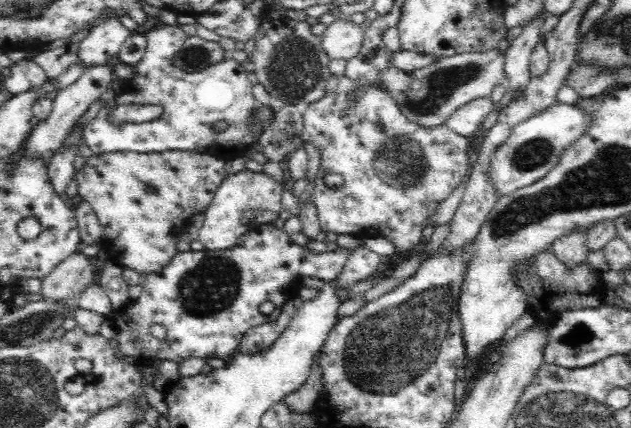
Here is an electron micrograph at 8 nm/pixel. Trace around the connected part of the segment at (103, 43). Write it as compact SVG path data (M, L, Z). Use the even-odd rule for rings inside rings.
M118 16L101 20L87 34L87 37L78 44L78 63L87 67L105 65L115 57L123 42L133 34L127 30Z

